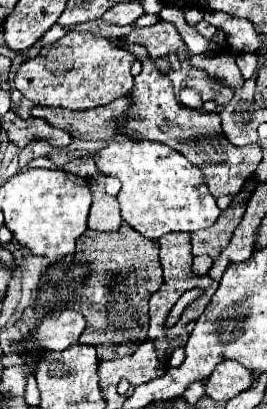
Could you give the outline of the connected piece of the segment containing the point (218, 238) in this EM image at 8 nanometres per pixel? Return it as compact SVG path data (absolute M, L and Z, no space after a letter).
M246 205L230 207L220 213L218 223L214 223L214 227L210 227L210 231L192 233L192 255L197 257L206 253L212 259L217 259L226 249L226 245L230 243L232 233L244 215L244 209L246 209Z

